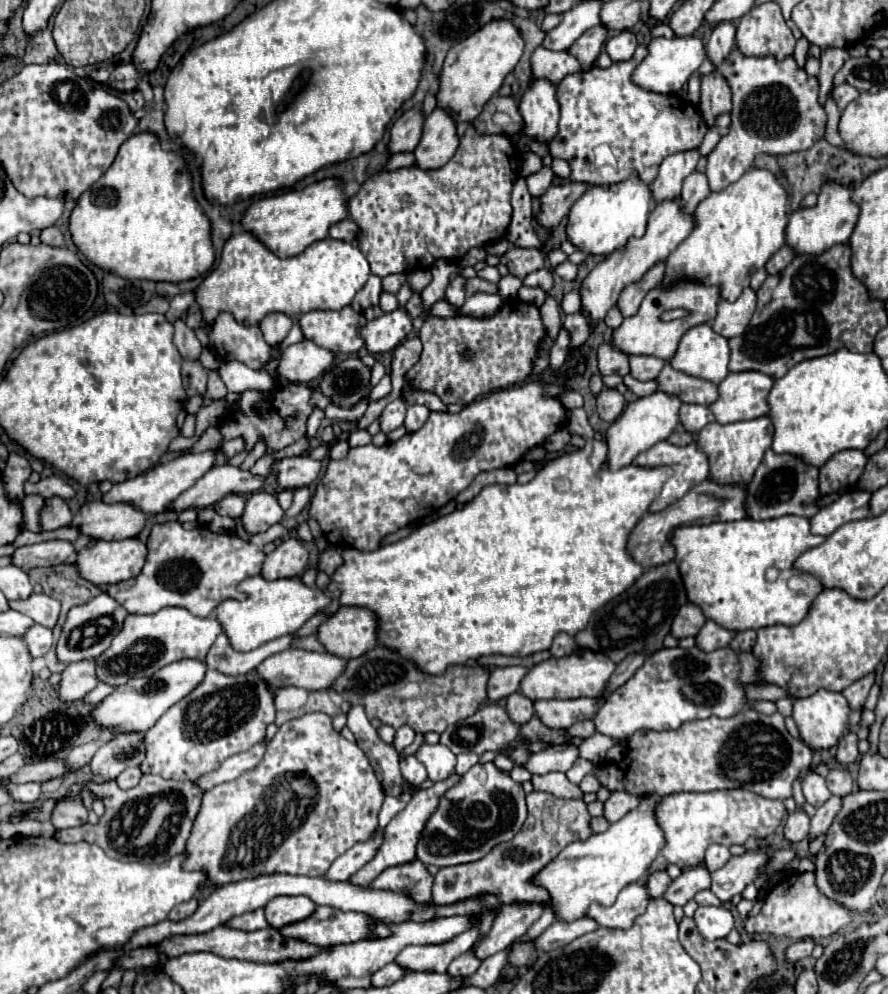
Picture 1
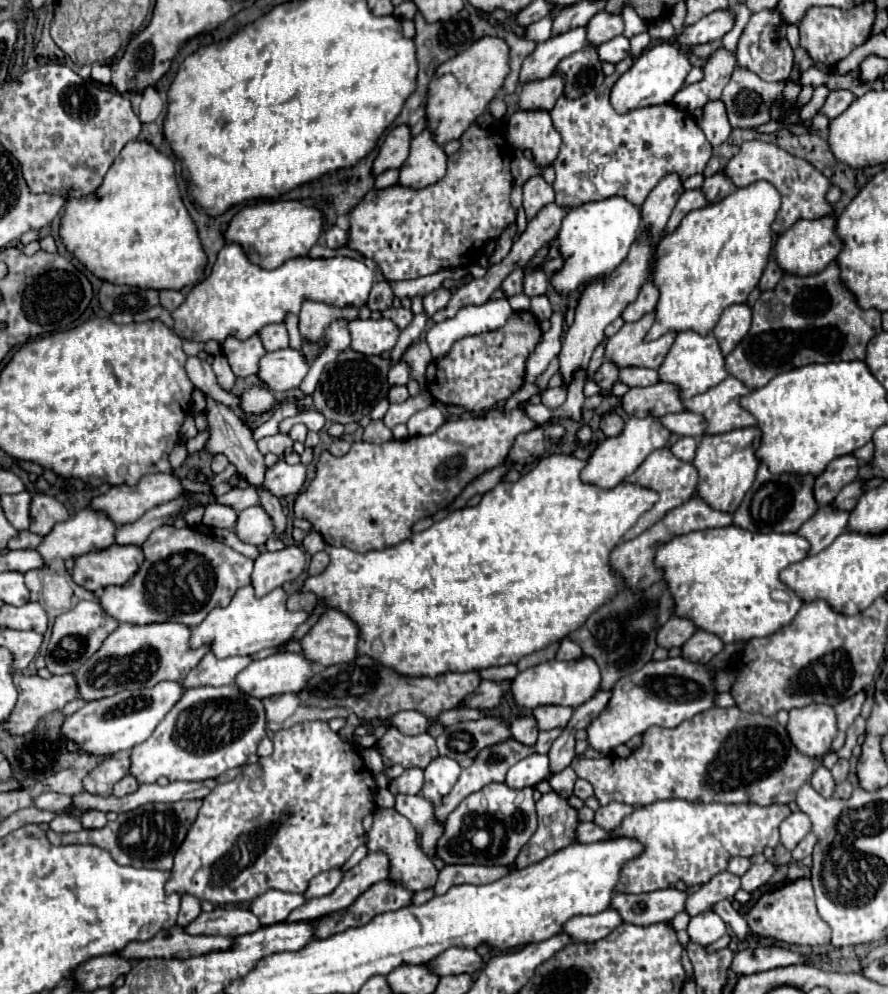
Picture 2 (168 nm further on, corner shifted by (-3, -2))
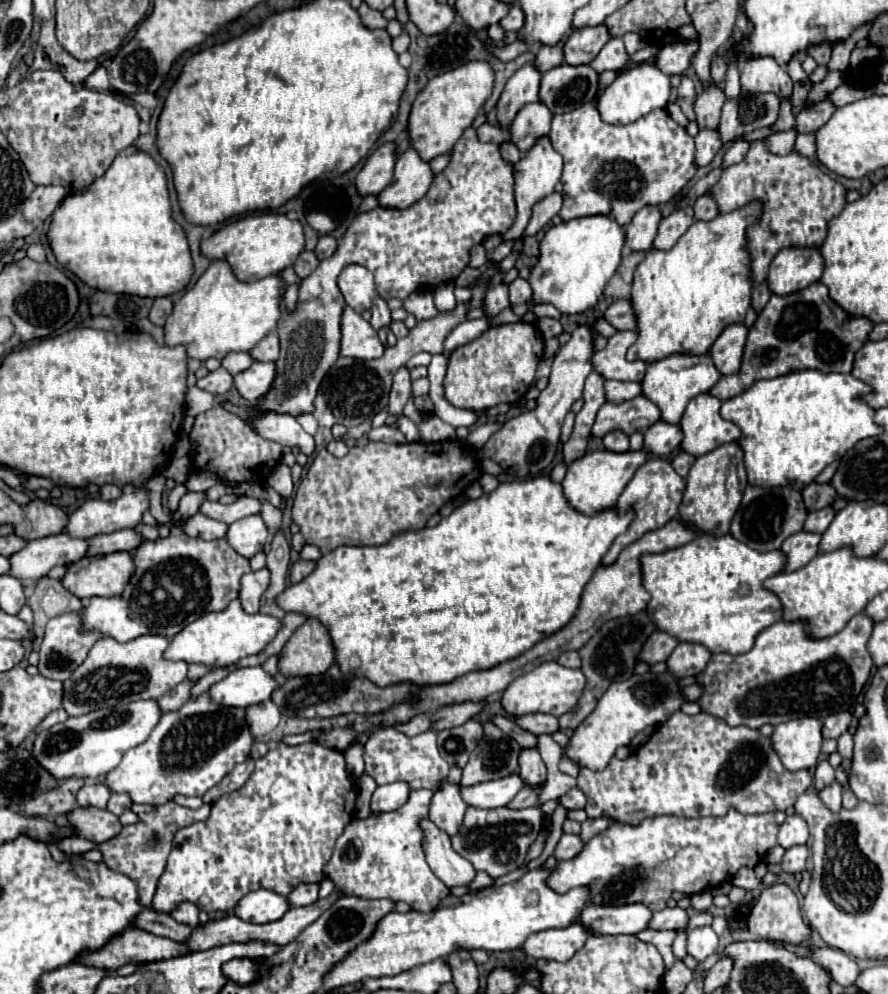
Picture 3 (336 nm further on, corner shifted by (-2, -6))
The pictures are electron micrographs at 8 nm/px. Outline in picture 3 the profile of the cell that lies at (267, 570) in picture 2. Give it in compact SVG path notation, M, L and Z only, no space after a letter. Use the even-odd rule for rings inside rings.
M267 568L257 570L257 572L249 572L241 578L239 600L241 600L241 606L247 614L257 614L259 598L267 590L267 586L269 586L269 570Z

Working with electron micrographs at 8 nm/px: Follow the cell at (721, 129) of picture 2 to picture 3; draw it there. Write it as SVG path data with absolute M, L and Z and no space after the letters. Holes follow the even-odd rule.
M699 130L695 136L695 166L707 166L719 148L721 140L717 138L717 130Z

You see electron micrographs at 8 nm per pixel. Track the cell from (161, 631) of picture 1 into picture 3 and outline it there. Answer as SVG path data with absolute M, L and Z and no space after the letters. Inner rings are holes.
M139 636L131 642L115 642L113 638L101 638L89 650L85 662L63 682L63 708L69 716L83 716L101 708L115 708L121 702L133 700L157 700L173 686L185 680L187 664L163 660L163 652L169 646L165 636Z

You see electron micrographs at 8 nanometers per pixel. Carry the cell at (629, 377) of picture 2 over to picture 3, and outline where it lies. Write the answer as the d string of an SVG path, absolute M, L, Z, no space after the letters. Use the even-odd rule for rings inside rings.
M607 380L605 382L605 398L607 402L619 404L625 400L633 400L641 394L639 382L619 382L619 380Z

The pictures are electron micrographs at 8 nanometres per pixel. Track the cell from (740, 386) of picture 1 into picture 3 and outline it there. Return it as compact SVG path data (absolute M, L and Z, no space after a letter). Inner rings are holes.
M699 394L689 402L685 408L685 414L679 422L679 428L683 432L681 450L691 456L707 454L727 442L735 442L741 436L741 430L729 422L723 420L719 414L721 400L713 398L711 394Z

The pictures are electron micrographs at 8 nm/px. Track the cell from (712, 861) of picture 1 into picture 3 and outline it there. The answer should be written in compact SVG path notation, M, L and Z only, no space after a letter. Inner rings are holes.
M741 868L741 870L735 874L735 878L731 880L731 884L733 884L733 886L739 886L739 888L743 888L743 890L747 890L747 892L757 890L757 888L761 886L761 882L757 880L757 876L755 876L755 872L753 872L751 868Z

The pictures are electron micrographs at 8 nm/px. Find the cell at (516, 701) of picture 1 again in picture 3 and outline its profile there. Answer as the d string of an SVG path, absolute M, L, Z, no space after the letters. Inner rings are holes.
M521 750L519 756L519 776L525 786L543 786L547 780L545 764L539 756L539 750Z

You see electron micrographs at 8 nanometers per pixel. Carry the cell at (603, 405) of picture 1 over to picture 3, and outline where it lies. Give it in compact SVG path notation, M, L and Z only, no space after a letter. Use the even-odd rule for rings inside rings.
M609 432L603 438L605 450L609 452L627 452L629 450L629 438L623 432Z

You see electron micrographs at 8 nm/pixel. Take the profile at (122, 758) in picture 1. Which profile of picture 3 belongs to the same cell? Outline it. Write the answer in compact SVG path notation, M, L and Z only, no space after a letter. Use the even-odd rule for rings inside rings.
M101 782L97 784L85 784L79 794L77 794L77 804L81 808L105 808L107 806L107 800L109 800L111 792L107 786L101 786Z

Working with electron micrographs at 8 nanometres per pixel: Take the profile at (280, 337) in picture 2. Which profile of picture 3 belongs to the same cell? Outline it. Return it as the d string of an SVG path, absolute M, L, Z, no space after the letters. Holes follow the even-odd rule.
M267 334L251 352L251 358L257 362L275 362L279 354L279 338L277 334Z

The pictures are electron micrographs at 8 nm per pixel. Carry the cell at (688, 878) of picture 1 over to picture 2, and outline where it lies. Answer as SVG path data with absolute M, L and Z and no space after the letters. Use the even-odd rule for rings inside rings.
M664 888L654 890L646 894L614 894L612 906L618 906L622 910L624 922L648 926L654 922L666 922L672 920L678 912L686 908L688 890L676 890L676 888Z

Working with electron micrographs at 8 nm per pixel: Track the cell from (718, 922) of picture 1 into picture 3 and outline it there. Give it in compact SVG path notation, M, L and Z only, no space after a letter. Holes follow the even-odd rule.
M711 926L695 928L687 936L687 954L693 956L695 960L703 962L707 956L711 956L717 950L717 934L713 932Z

